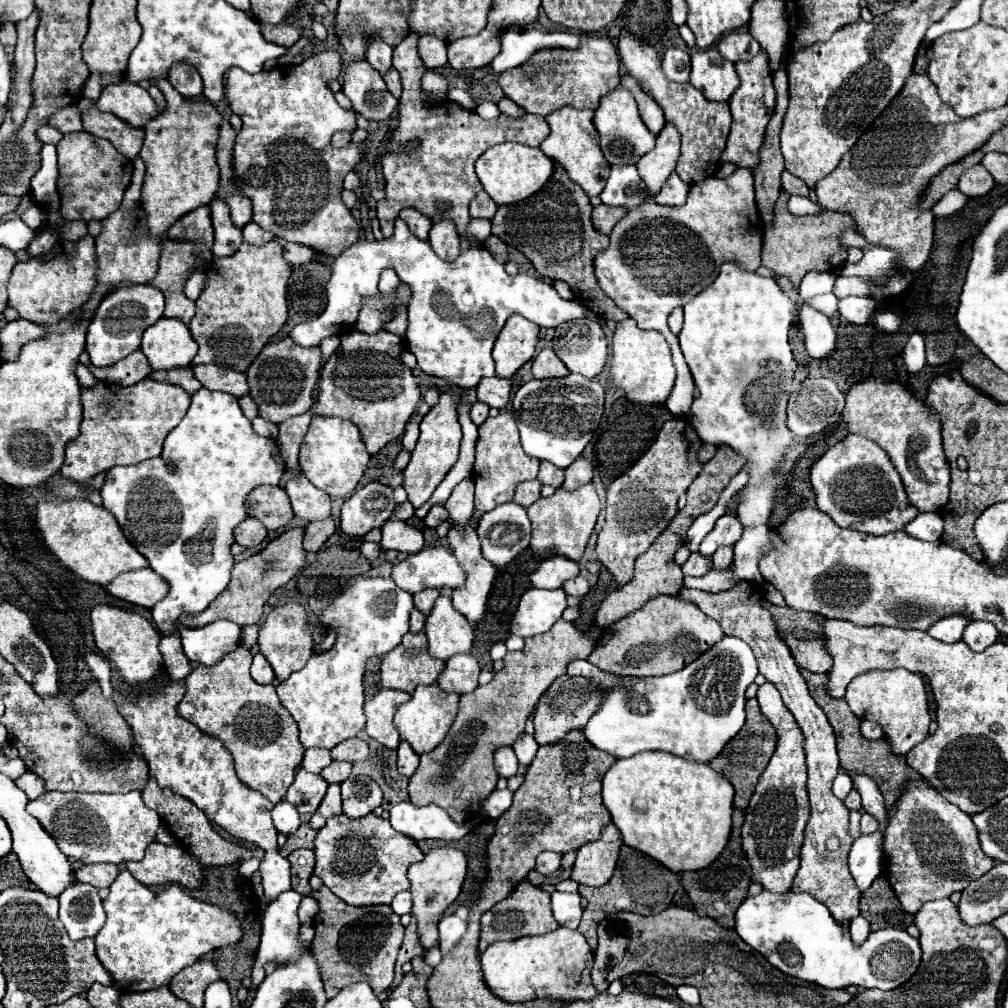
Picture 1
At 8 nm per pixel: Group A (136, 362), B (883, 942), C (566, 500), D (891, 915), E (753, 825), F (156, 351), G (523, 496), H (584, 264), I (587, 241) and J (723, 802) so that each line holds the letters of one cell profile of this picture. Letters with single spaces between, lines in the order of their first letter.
A
B
C
D
E
F
G
H I
J

